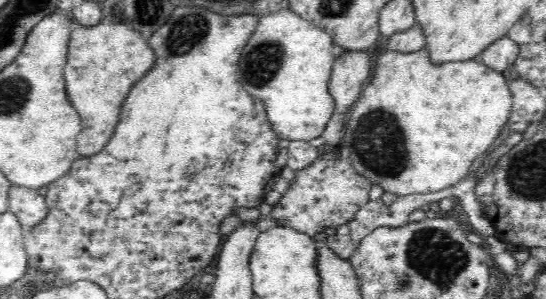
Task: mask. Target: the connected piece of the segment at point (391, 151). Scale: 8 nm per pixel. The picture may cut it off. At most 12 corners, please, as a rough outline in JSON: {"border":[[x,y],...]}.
{"border":[[381,51],[337,149],[398,196],[463,181],[504,129],[479,57]]}

